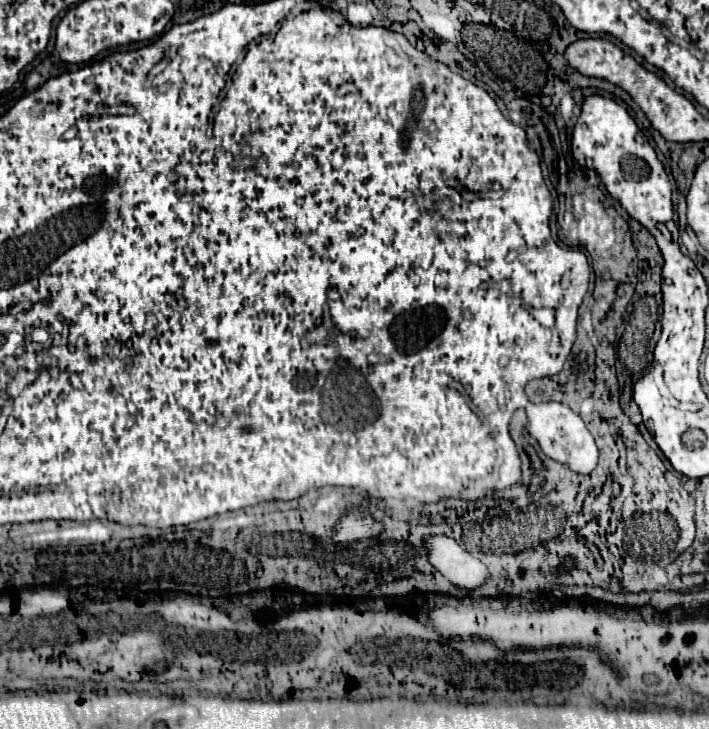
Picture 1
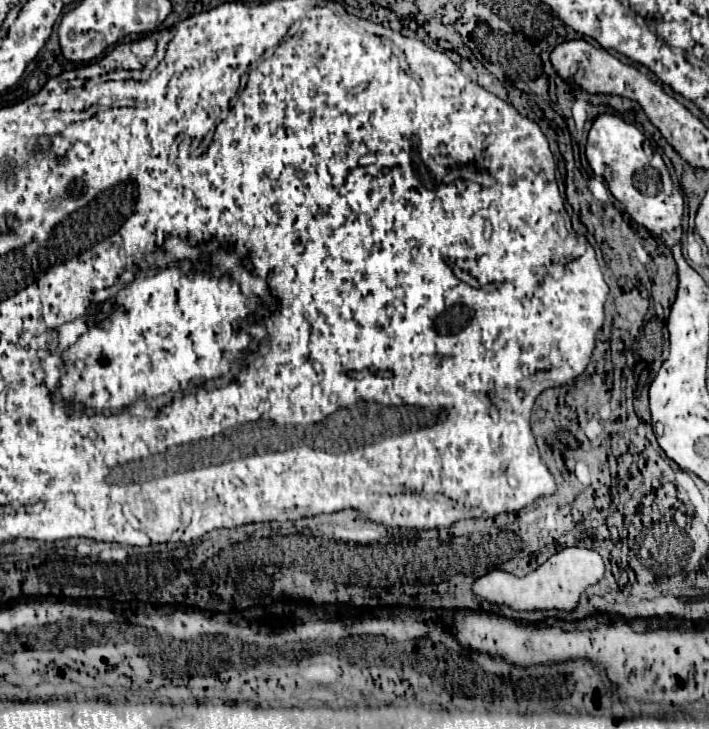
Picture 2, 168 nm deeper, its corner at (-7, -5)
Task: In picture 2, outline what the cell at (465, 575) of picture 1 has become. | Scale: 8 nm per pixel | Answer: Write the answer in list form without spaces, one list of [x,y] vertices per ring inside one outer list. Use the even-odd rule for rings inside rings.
[[[565,548],[559,554],[551,556],[531,574],[517,578],[503,570],[493,570],[473,582],[473,592],[489,602],[505,604],[513,610],[575,610],[581,594],[597,584],[605,574],[605,564],[595,550],[589,548]]]

